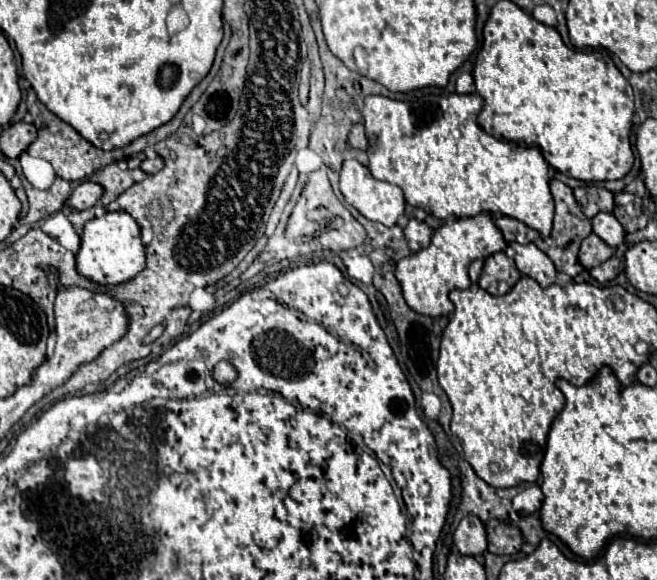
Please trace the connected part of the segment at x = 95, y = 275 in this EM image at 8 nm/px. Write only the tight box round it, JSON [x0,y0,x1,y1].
[76,211,144,285]

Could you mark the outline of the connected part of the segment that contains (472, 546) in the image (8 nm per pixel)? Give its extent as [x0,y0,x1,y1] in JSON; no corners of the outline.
[454,515,486,557]

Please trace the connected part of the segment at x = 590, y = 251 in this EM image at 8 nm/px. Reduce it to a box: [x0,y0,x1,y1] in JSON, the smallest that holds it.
[578,233,614,269]

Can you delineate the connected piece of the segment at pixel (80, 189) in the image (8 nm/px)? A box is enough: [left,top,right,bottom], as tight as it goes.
[66,181,102,211]

